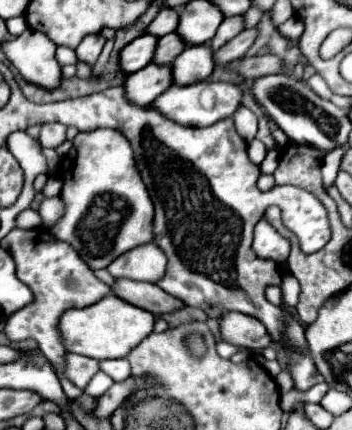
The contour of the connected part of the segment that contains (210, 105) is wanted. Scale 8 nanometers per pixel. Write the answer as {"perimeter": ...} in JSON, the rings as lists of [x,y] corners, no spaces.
{"perimeter":[[[201,81],[193,85],[171,85],[159,99],[153,103],[167,115],[169,119],[175,119],[175,123],[187,125],[187,127],[207,127],[213,125],[225,117],[231,117],[235,109],[241,105],[241,91],[233,83],[211,83],[211,81]]]}

